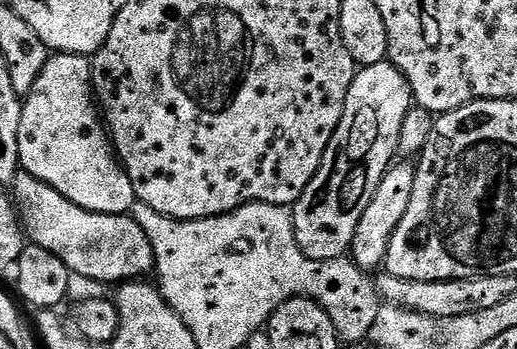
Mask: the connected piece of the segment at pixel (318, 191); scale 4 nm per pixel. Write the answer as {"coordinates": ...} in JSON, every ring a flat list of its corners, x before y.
{"coordinates":[[388,61,362,67,353,76,343,117,323,153,323,161,307,189,303,189,297,202,292,204,295,241,308,259,349,255,359,217,363,217,363,209,367,209,379,181,398,154,403,117,407,117,414,106,408,81]]}

